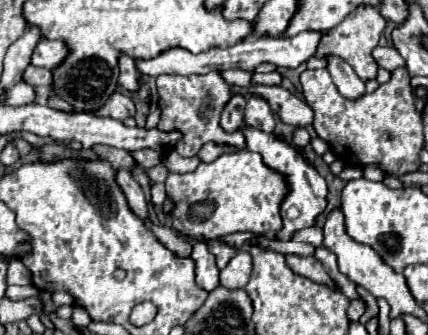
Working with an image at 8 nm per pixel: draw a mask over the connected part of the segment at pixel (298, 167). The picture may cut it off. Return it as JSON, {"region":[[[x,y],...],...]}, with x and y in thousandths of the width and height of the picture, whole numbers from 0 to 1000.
{"region":[[[561,382],[570,400],[575,400],[575,418],[579,418],[579,448],[589,454],[603,454],[612,460],[617,472],[617,490],[626,490],[631,501],[645,501],[650,513],[664,513],[668,537],[673,537],[673,585],[664,591],[664,609],[659,609],[659,657],[664,657],[664,675],[659,687],[645,699],[650,716],[678,716],[682,699],[692,687],[706,687],[706,681],[727,678],[738,669],[738,651],[762,627],[762,585],[766,585],[766,555],[762,555],[762,537],[724,496],[710,484],[710,472],[701,466],[701,454],[650,418],[645,406],[626,406],[621,394],[598,394],[598,382]]]}

